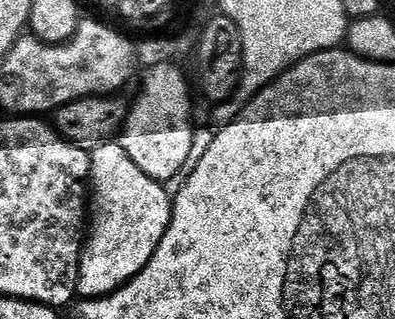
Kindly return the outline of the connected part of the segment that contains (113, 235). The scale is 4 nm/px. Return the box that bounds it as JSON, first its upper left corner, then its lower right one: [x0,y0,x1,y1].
[78,141,174,299]

